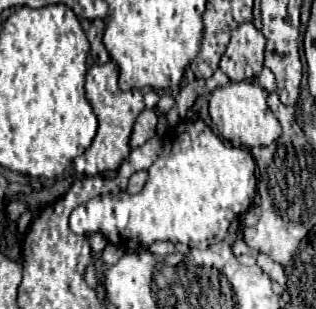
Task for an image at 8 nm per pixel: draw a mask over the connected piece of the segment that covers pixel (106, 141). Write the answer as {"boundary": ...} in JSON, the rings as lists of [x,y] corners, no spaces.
{"boundary":[[[115,61],[103,63],[103,65],[93,65],[87,71],[87,83],[85,83],[85,91],[87,91],[87,99],[99,119],[99,129],[97,135],[91,143],[91,147],[85,151],[85,175],[97,175],[103,171],[111,171],[111,169],[119,169],[119,165],[129,157],[131,147],[129,147],[129,139],[133,133],[133,125],[137,119],[137,113],[133,109],[145,109],[145,101],[139,89],[129,89],[129,91],[121,91],[117,85],[117,77],[119,77],[119,67]]]}

